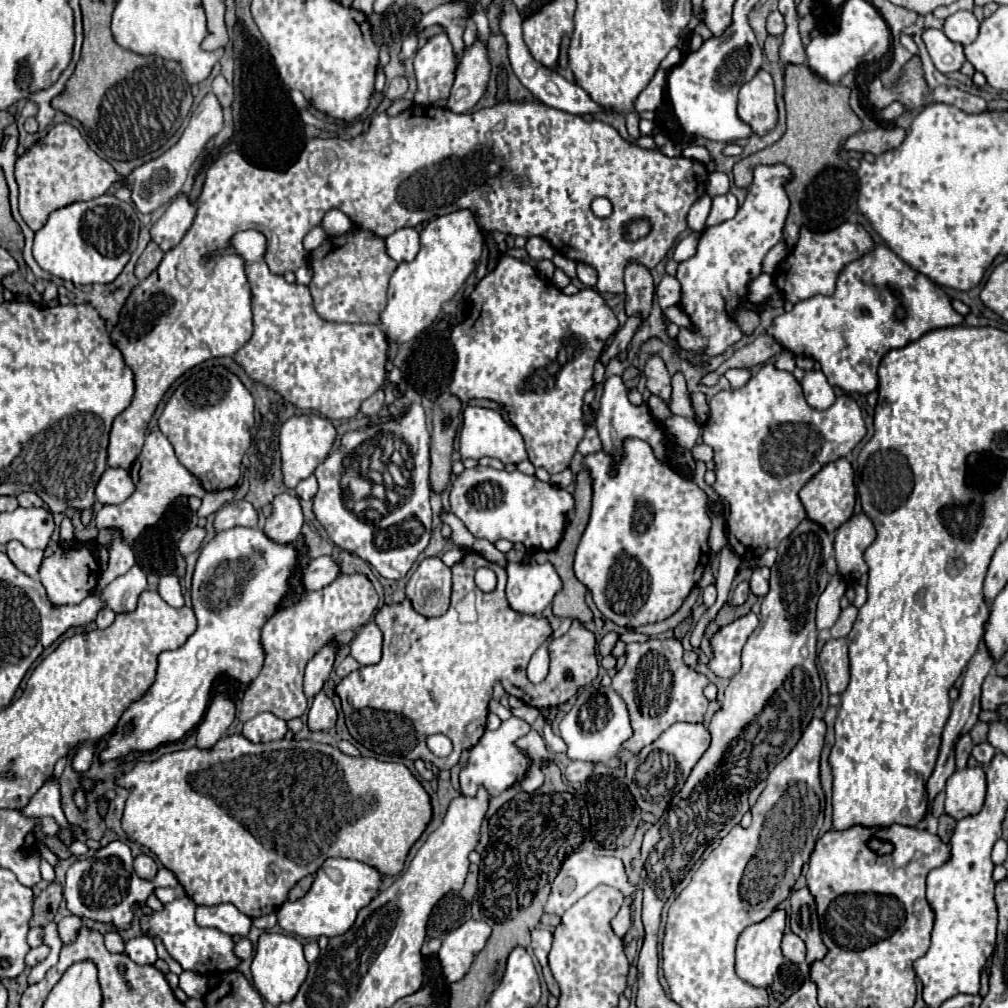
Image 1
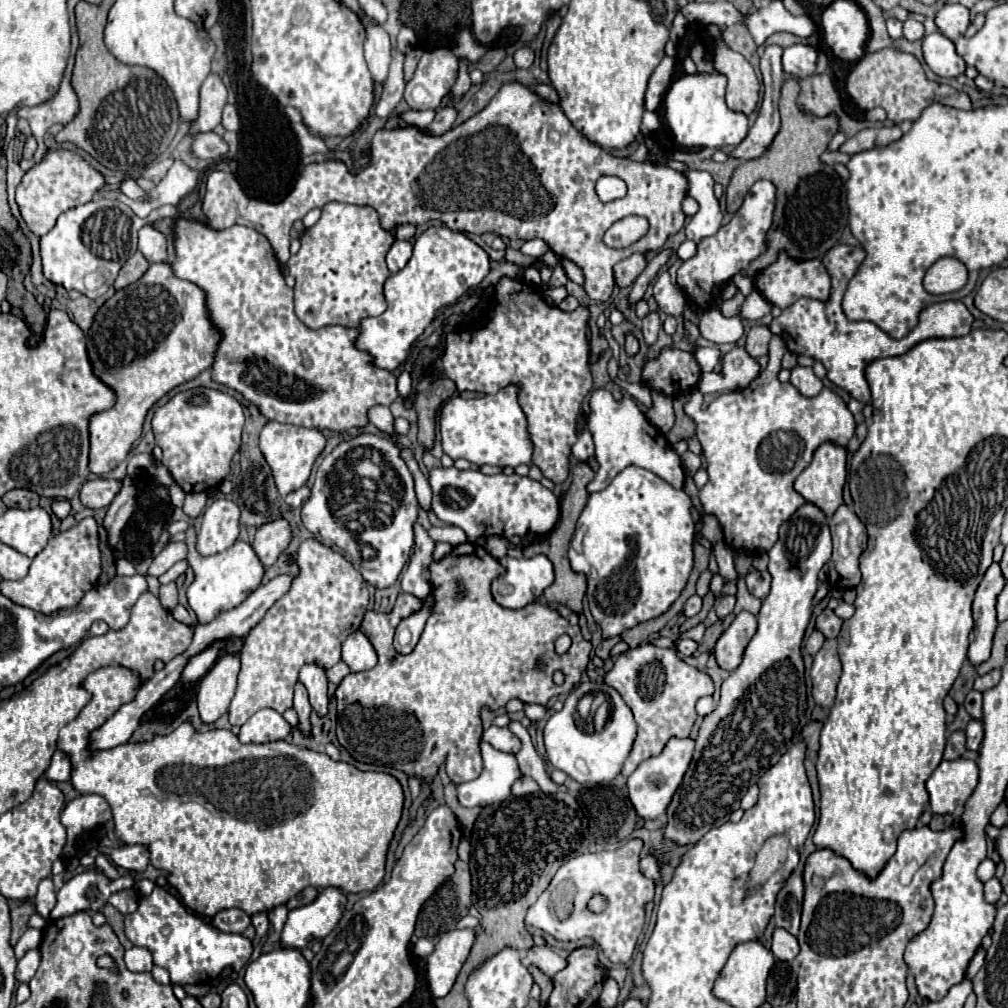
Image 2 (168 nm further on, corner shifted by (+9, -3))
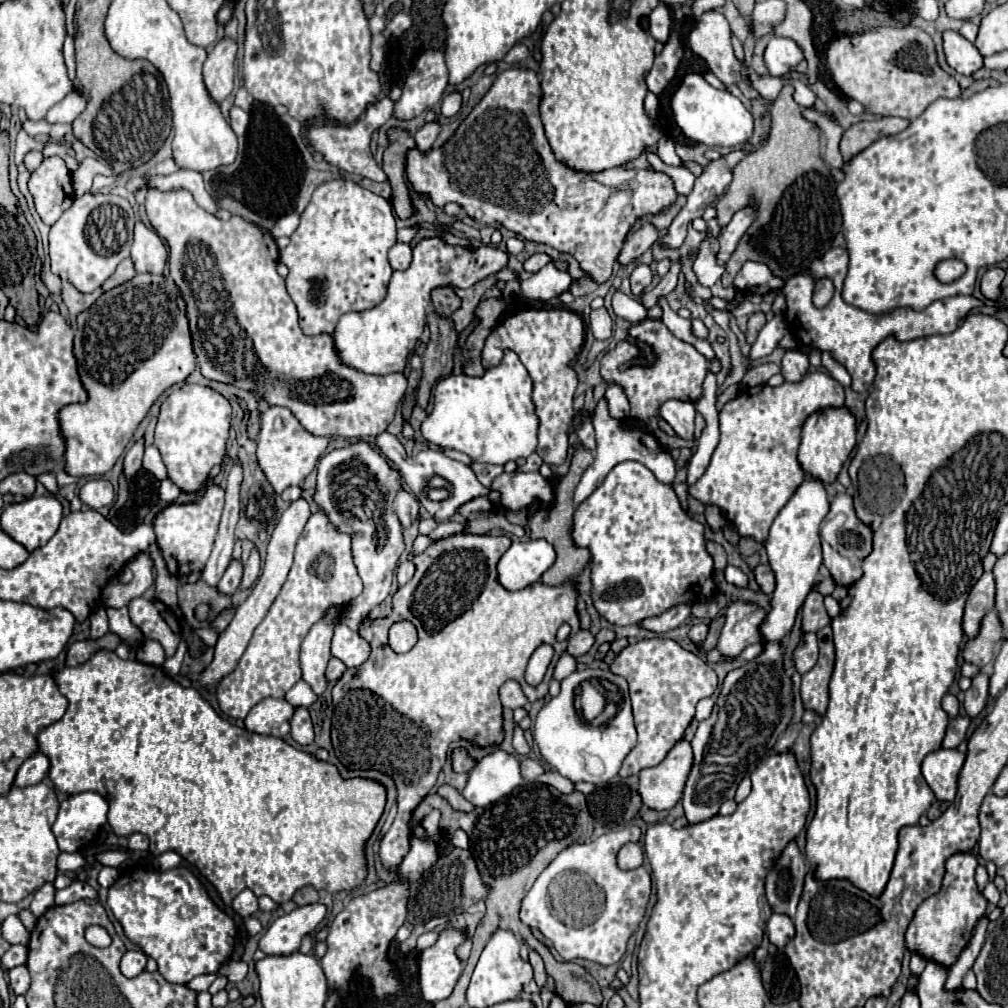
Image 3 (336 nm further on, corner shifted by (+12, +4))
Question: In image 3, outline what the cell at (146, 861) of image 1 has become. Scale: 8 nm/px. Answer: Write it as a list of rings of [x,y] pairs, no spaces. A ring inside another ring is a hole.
[[[131,834],[129,836],[129,850],[137,850],[137,852],[145,852],[149,848],[149,840],[143,834]]]

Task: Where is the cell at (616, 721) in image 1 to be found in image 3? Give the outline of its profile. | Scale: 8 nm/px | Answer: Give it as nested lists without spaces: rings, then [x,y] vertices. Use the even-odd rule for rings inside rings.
[[[581,670],[581,672],[573,672],[569,678],[565,678],[561,682],[561,692],[559,696],[551,698],[541,712],[537,714],[535,726],[533,726],[533,738],[535,744],[541,750],[543,760],[555,768],[561,776],[579,782],[591,782],[595,786],[605,786],[621,768],[623,758],[629,754],[629,750],[633,748],[633,744],[637,742],[637,732],[635,732],[635,724],[633,724],[633,714],[631,700],[629,694],[628,683],[625,678],[615,675],[612,672],[603,672],[603,670]],[[589,678],[605,678],[613,684],[619,686],[623,698],[619,704],[619,712],[615,714],[615,718],[611,718],[607,724],[593,728],[593,726],[585,726],[583,722],[579,722],[575,706],[573,706],[573,696],[575,696],[575,688],[589,680]]]

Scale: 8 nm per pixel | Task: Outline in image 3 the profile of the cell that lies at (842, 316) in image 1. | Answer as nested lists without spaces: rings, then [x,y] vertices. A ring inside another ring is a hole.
[[[831,248],[825,252],[821,258],[813,260],[811,264],[813,276],[831,276],[835,284],[835,294],[831,302],[817,310],[811,302],[811,290],[813,290],[813,280],[809,276],[793,276],[785,282],[783,286],[783,296],[787,300],[787,310],[785,310],[785,320],[789,324],[789,330],[799,336],[799,340],[807,346],[813,346],[817,350],[827,350],[841,366],[847,368],[847,372],[853,378],[851,388],[855,392],[867,392],[873,384],[875,378],[875,368],[871,362],[871,352],[873,348],[883,342],[889,336],[895,336],[899,342],[931,336],[931,334],[951,334],[957,330],[959,322],[977,306],[981,306],[979,300],[973,296],[953,296],[953,298],[943,298],[933,302],[921,312],[913,312],[909,308],[899,308],[891,314],[885,316],[875,316],[865,310],[859,310],[855,306],[849,306],[841,298],[841,286],[847,274],[847,250],[843,248]]]

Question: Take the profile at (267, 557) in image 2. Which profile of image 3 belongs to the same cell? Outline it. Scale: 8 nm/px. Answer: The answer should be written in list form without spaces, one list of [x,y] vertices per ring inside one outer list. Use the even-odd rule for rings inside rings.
[[[253,548],[251,550],[251,556],[249,556],[249,560],[247,560],[247,564],[245,564],[245,574],[243,574],[243,580],[241,580],[241,590],[243,588],[251,588],[253,586],[253,582],[257,580],[257,576],[259,576],[259,570],[261,570],[261,556],[259,556],[259,550],[257,548]]]

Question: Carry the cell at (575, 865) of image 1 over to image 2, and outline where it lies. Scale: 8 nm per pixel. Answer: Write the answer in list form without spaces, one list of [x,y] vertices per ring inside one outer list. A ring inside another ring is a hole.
[[[628,839],[620,849],[584,853],[566,861],[550,881],[548,889],[528,909],[526,925],[542,929],[564,943],[592,937],[612,963],[630,961],[636,939],[644,927],[644,907],[654,899],[654,881],[640,875],[638,869],[642,847],[642,839]],[[592,895],[602,895],[606,899],[606,909],[602,913],[588,911],[588,899]]]

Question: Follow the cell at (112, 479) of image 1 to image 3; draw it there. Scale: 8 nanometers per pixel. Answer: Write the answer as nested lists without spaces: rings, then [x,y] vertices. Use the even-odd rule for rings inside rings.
[[[103,478],[87,480],[79,490],[79,498],[83,504],[87,504],[93,510],[97,510],[101,506],[109,506],[113,502],[113,486],[111,486],[111,482],[103,480]]]

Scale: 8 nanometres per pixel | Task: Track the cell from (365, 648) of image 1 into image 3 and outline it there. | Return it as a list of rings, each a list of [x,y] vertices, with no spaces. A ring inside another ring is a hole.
[[[339,624],[331,640],[331,654],[339,658],[347,668],[357,668],[369,658],[371,646],[355,630]]]

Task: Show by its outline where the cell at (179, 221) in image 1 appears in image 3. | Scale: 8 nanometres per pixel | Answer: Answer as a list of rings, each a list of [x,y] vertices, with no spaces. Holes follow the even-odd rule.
[[[141,220],[135,224],[131,260],[135,262],[137,272],[153,272],[153,274],[161,274],[167,262],[165,244],[157,236],[157,232],[153,232],[153,228],[147,228]]]

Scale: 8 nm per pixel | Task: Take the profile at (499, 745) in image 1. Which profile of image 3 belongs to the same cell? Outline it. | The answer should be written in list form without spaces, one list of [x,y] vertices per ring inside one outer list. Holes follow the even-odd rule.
[[[495,750],[477,762],[461,794],[475,806],[487,806],[513,792],[521,782],[517,758],[505,750]]]

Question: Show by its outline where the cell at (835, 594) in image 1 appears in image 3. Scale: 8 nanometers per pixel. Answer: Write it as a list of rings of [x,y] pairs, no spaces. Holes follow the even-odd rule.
[[[803,634],[803,640],[799,644],[799,648],[795,650],[795,666],[797,670],[803,674],[807,670],[811,670],[817,662],[817,636],[815,634]]]

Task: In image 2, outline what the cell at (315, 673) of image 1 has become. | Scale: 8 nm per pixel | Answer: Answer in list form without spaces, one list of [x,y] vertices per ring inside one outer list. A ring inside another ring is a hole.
[[[296,683],[296,689],[294,689],[294,709],[298,713],[298,731],[304,735],[304,737],[312,737],[312,727],[310,727],[310,713],[312,713],[312,707],[308,703],[308,693],[306,693],[306,687],[302,683]]]

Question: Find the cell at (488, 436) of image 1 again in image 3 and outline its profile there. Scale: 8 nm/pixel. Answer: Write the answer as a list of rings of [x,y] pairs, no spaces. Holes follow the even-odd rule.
[[[505,352],[499,366],[481,378],[451,374],[433,390],[433,412],[425,418],[421,432],[427,442],[469,454],[475,462],[505,464],[527,458],[537,446],[537,416],[531,402],[531,378],[515,352]]]

